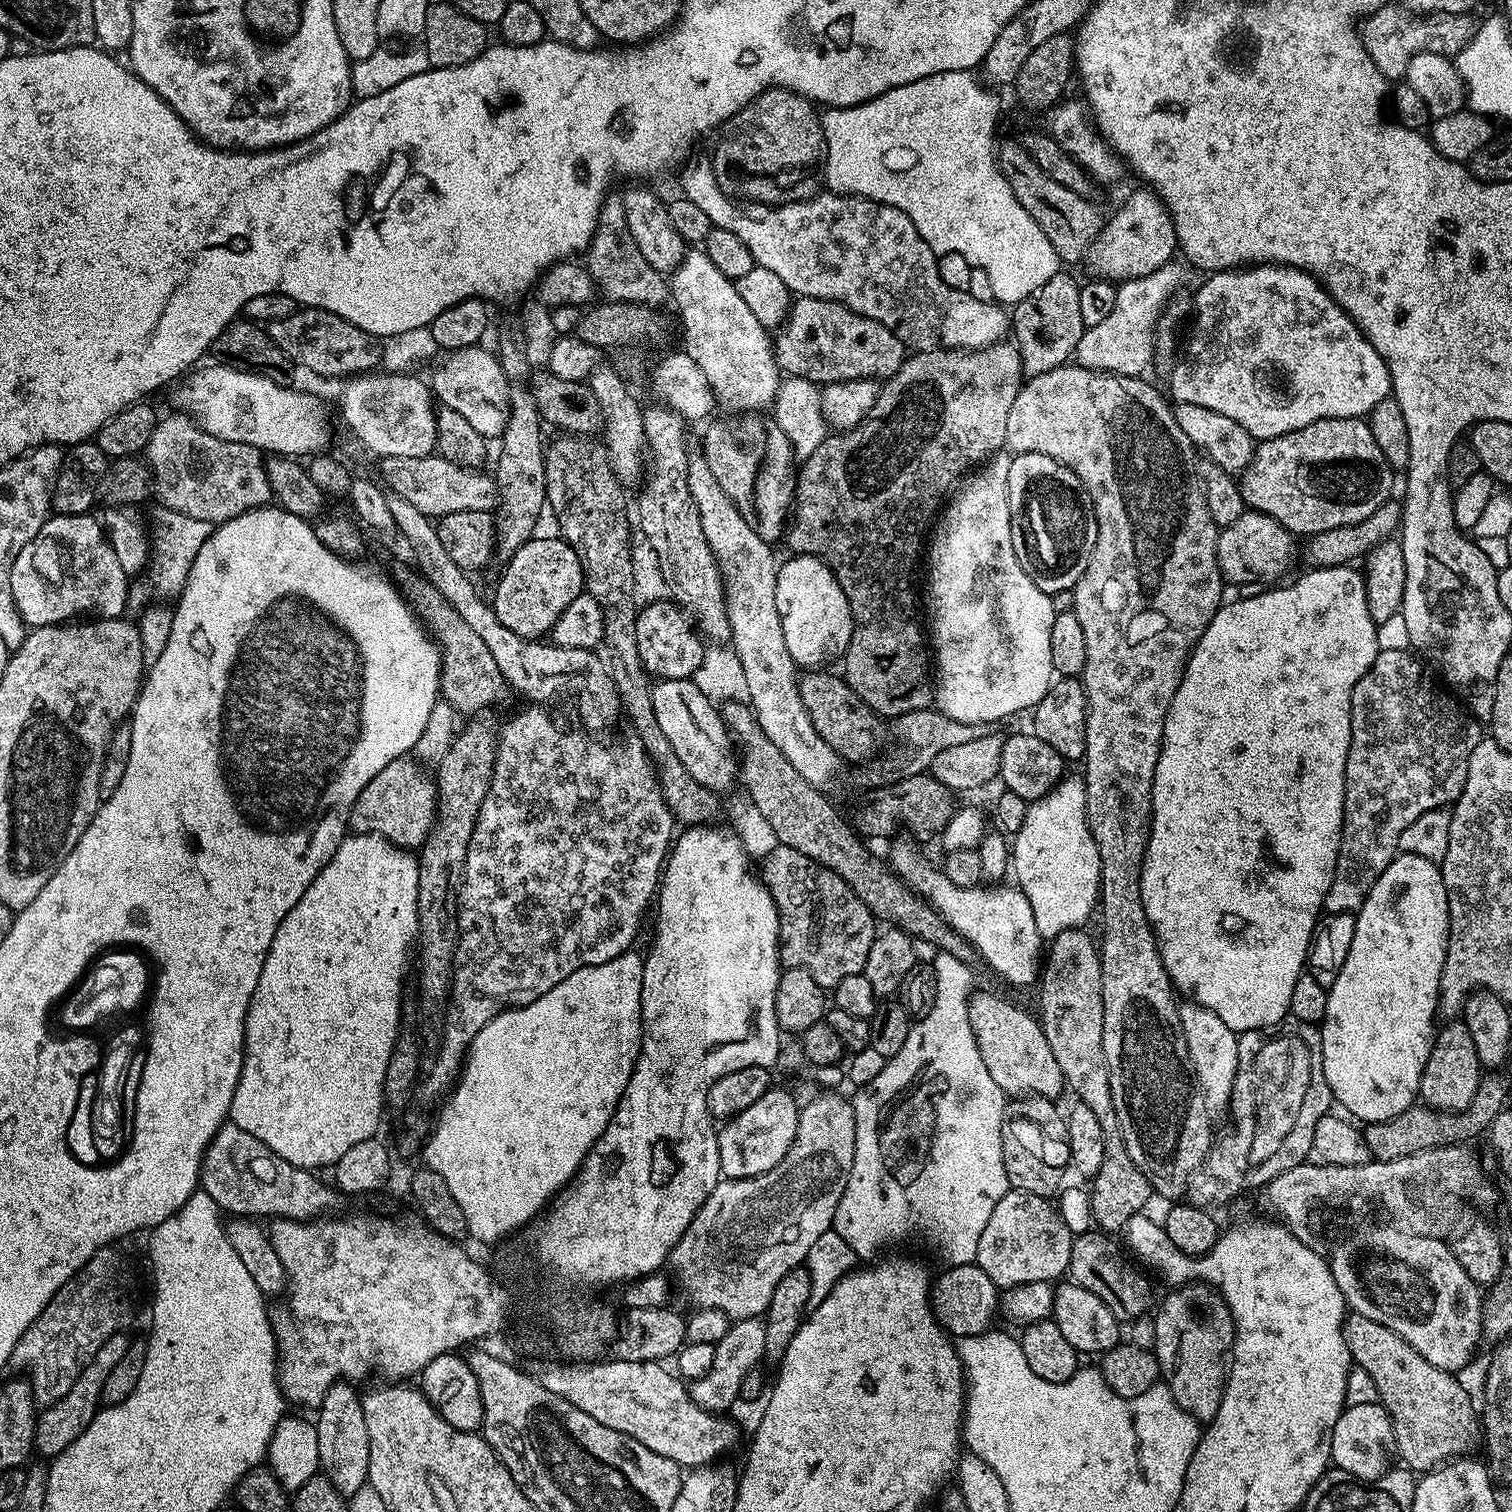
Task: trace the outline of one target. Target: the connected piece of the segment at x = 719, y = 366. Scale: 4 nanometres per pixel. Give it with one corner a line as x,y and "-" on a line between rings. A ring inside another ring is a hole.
699,247
687,249
682,262
670,274
670,304
676,307
680,315
680,328
684,331
682,350
698,362
698,370
706,374
706,382
710,382
716,403
721,409
729,408
732,414
756,414
761,410
771,409
776,403
776,395
780,389
782,373
776,364
774,340
769,329
754,318
750,306
746,306
738,294
735,283
710,262
710,258

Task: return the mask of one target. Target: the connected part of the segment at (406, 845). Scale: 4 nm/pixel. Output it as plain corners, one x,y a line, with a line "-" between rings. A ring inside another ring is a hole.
412,758
395,760
378,770
378,774
366,782
366,790
358,794
358,802
354,802
350,810
349,829
356,834
380,836
405,850
419,849
432,833
438,811
435,779
423,770

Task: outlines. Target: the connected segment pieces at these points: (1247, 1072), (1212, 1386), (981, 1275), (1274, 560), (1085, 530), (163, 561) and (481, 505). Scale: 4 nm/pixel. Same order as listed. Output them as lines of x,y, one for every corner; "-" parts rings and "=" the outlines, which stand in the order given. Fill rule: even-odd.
1289,1019
1271,1030
1239,1033
1239,1038
1238,1074
1234,1078
1230,1105
1232,1129
1213,1143
1208,1157
1188,1177
1186,1196
1197,1206
1224,1204
1247,1188
1263,1189
1278,1174
1305,1163
1313,1155
1315,1124
1334,1104
1322,1070
1322,1038
1317,1025
=
1193,1282
1173,1287
1154,1315
1156,1342
1154,1351
1160,1363
1163,1383
1174,1394
1178,1406
1197,1422
1213,1420
1222,1402
1226,1379
1226,1361
1236,1337
1234,1318
1224,1295
1211,1284
=
976,1263
953,1264
943,1269
940,1277
933,1279
930,1284
930,1299
932,1312
936,1321
949,1337
980,1336
993,1327
992,1319
998,1316
998,1289
986,1270
=
1245,510
1242,518
1230,522
1230,526
1219,529
1216,538
1216,561
1220,567
1220,574
1229,585
1232,584
1260,584
1256,586
1272,586
1277,583
1279,576
1288,572
1292,559
1297,559
1298,544
1293,533
1282,526
1270,514
1262,514
=
1022,452
1010,462
1008,501
1014,554
1030,582
1049,594
1075,588
1098,538
1092,500
1080,479
1046,454
=
156,506
152,516
150,512
150,555
146,575
143,577
144,585
131,585
131,607
143,609
146,604
144,596
148,595
157,596
155,599
160,602
179,597
180,591
186,586
190,566
194,566
194,558
198,558
198,550
202,550
202,542
210,538
213,527
210,522
202,522
202,518
186,518
186,514
178,514
178,510
=
438,454
422,458
385,456
379,464
379,479
383,487
401,498
406,498
406,502
411,502
427,516
439,518
446,514
456,514
458,510
492,512
497,507
495,479
489,473
487,476
484,470
463,468

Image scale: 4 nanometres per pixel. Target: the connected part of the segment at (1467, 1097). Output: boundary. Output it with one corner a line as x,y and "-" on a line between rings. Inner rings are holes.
1448,1022
1439,1029
1432,1041
1430,1058
1424,1067
1419,1099
1437,1112
1461,1112
1470,1106
1482,1079
1482,1065
1474,1039
1463,1022

